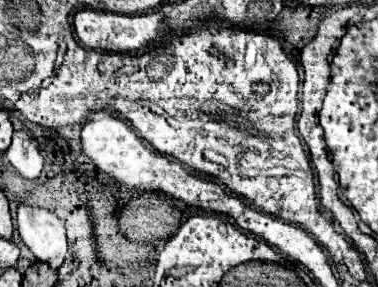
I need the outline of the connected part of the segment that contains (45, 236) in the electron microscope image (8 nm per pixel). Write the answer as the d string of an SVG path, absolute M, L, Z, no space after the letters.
M21 204L17 208L17 230L37 260L57 270L67 254L65 224L49 210Z

